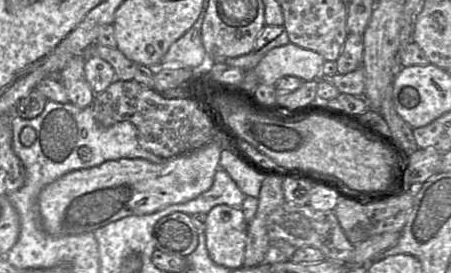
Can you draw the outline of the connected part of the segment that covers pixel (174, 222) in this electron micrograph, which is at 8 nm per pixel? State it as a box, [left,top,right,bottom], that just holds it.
[153,212,198,256]

